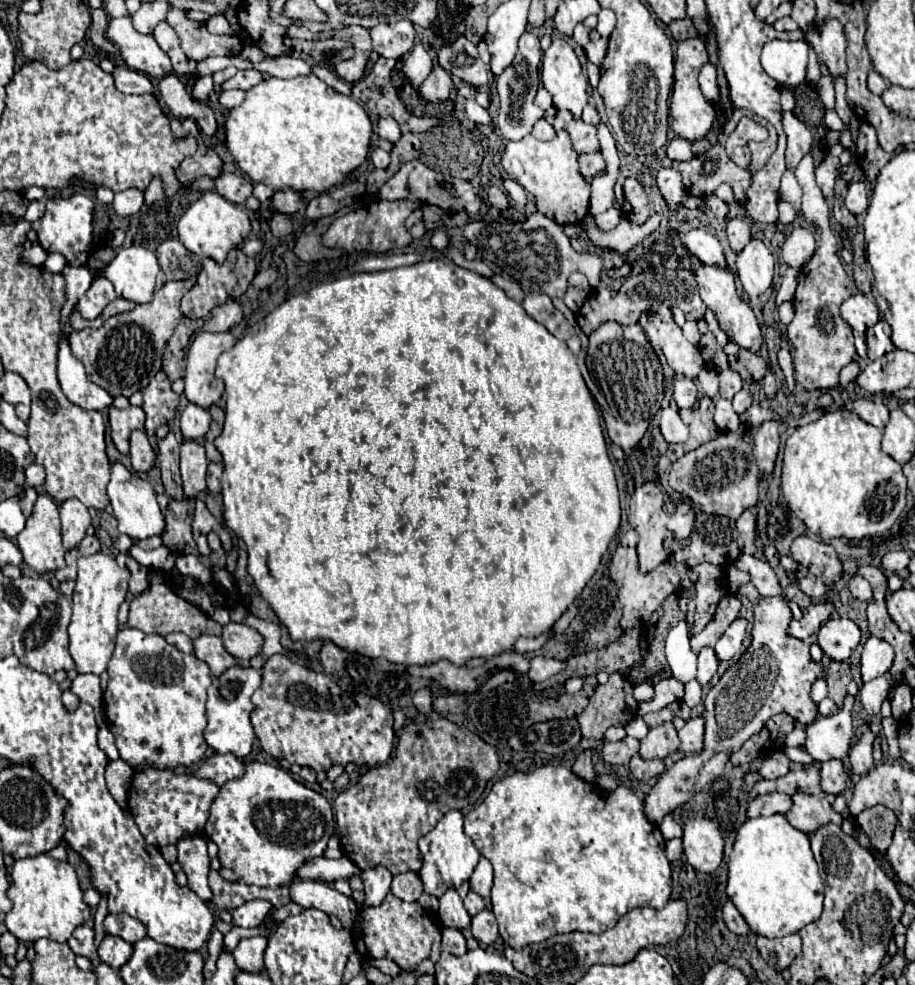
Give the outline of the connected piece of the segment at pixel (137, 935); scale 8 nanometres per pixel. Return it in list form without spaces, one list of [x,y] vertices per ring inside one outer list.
[[[126,913],[108,915],[106,921],[104,921],[104,929],[106,929],[108,935],[118,935],[118,937],[122,937],[124,941],[128,941],[128,943],[132,943],[132,945],[134,945],[136,941],[148,937],[144,923],[140,923],[138,919],[130,917],[130,915],[126,915]]]

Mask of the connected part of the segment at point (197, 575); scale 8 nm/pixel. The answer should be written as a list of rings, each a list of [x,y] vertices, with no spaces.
[[[182,555],[182,557],[178,557],[178,559],[176,559],[176,567],[178,567],[178,571],[180,571],[182,575],[190,575],[190,577],[194,577],[198,583],[202,583],[202,585],[212,581],[212,571],[206,569],[206,567],[198,561],[198,557],[194,557],[194,555]]]

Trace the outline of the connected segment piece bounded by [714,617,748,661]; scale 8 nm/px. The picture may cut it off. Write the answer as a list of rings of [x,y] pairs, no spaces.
[[[738,617],[738,619],[726,629],[726,633],[720,637],[720,641],[718,641],[716,647],[714,647],[714,651],[716,651],[716,655],[718,655],[720,661],[734,659],[734,657],[740,653],[746,625],[748,625],[748,621],[746,621],[744,617]]]

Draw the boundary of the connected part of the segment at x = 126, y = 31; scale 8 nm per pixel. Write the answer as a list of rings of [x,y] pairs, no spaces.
[[[130,17],[112,19],[108,25],[108,39],[118,45],[124,63],[140,73],[162,79],[172,73],[170,57],[158,47],[152,35],[138,33]]]

